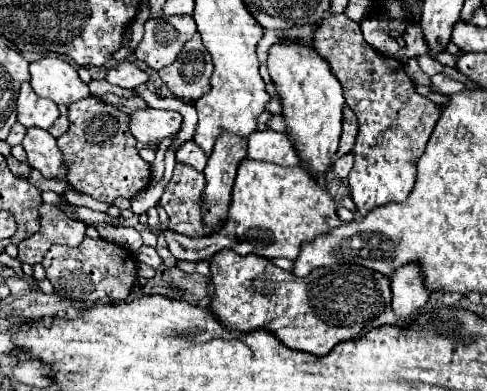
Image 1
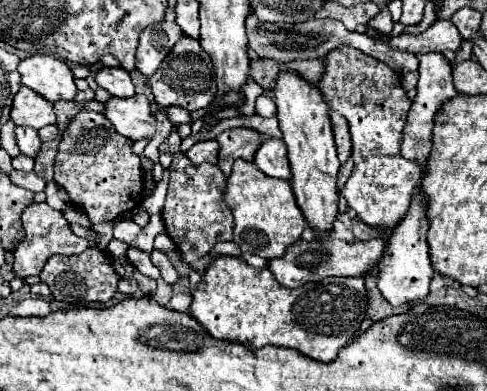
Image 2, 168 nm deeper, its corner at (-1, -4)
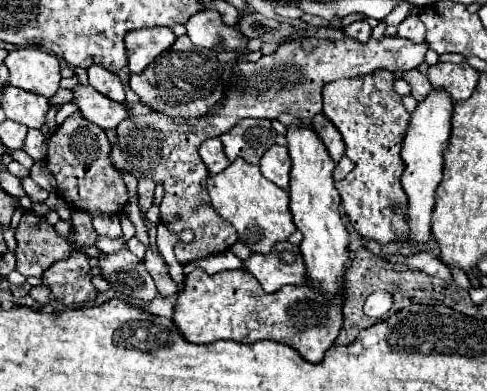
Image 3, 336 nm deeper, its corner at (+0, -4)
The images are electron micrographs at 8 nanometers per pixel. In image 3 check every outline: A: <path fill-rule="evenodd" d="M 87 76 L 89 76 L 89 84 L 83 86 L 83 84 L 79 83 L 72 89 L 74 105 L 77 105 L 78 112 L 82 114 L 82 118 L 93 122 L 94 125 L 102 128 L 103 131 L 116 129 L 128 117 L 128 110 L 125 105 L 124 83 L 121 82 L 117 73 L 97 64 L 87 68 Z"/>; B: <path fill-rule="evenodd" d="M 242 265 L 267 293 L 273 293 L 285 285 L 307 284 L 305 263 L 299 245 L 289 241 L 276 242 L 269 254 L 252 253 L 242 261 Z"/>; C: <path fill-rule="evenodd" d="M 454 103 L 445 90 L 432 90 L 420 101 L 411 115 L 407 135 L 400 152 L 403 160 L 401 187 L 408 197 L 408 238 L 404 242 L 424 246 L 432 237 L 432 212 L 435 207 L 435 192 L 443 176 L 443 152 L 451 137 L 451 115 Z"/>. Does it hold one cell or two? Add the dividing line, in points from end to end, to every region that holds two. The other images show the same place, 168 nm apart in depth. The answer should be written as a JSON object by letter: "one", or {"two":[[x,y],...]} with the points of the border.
{"A":{"two":[[88,84],[114,101],[124,103]]},"B":"one","C":"one"}

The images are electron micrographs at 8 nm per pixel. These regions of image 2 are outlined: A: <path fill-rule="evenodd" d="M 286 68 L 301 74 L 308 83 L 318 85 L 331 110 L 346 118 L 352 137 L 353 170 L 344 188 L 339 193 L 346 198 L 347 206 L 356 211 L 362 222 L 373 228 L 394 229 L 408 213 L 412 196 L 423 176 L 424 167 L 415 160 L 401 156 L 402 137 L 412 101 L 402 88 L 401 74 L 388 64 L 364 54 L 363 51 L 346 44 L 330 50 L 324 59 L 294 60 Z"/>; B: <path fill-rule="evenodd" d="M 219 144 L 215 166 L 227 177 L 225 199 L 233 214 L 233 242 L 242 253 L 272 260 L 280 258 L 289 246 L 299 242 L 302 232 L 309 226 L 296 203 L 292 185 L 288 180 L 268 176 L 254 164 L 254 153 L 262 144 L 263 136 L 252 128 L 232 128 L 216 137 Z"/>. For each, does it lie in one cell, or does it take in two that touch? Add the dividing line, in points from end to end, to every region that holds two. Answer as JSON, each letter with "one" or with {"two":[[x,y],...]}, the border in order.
{"A":{"two":[[323,59],[323,70],[317,84]]},"B":{"two":[[252,161],[239,158],[232,165],[228,177]]}}

